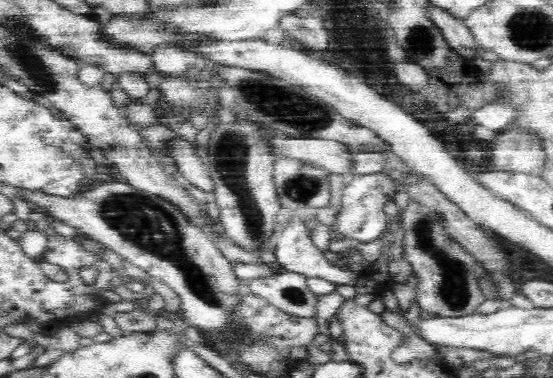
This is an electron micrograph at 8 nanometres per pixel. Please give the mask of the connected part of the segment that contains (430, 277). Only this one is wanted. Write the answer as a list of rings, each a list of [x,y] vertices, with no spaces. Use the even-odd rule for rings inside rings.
[[[411,200],[399,218],[403,224],[400,238],[402,254],[411,263],[417,281],[419,307],[429,316],[461,317],[473,314],[487,298],[479,278],[484,272],[463,244],[451,237],[445,215],[427,203]]]

